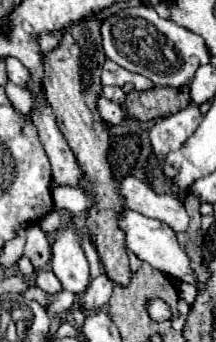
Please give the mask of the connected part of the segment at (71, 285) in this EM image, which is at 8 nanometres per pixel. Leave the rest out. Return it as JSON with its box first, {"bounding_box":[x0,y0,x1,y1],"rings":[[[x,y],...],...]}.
{"bounding_box":[38,208,88,294],"rings":[[[52,208],[46,212],[38,226],[54,238],[52,242],[52,272],[60,280],[62,288],[80,294],[88,282],[88,260],[82,250],[82,238],[78,236],[78,228],[74,224],[74,214],[68,210]]]}

